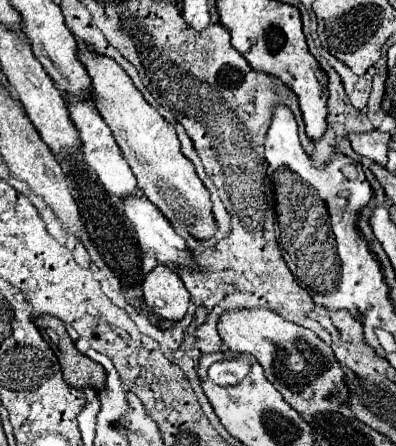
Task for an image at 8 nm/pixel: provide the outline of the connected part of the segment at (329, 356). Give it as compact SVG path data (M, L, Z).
M240 308L220 314L218 334L226 348L252 354L264 368L266 378L298 414L346 410L344 396L348 396L348 388L344 388L344 372L332 348L312 330L292 324L268 308Z

